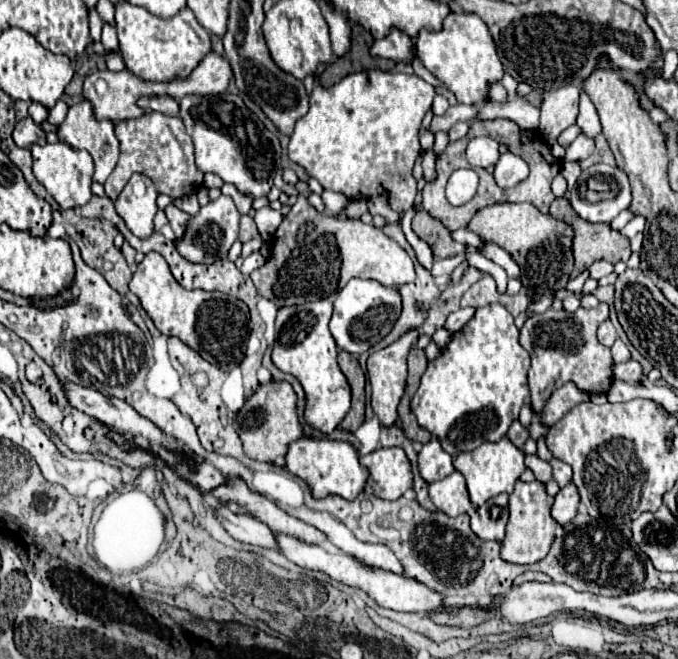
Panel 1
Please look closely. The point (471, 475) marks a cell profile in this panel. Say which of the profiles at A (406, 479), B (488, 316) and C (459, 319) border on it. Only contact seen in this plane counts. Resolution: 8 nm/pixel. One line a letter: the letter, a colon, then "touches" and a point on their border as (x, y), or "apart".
A: apart
B: touches (479, 446)
C: apart

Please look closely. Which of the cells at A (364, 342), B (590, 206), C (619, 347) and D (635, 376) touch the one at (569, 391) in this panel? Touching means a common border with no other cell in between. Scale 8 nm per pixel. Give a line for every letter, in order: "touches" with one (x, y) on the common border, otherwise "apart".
A: apart
B: apart
C: apart
D: apart

